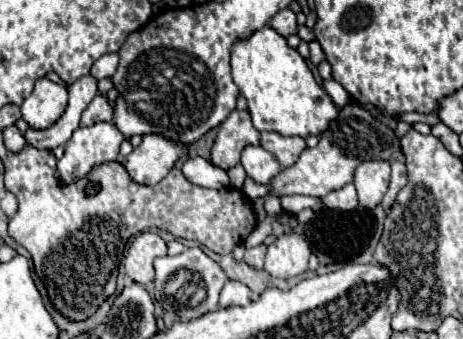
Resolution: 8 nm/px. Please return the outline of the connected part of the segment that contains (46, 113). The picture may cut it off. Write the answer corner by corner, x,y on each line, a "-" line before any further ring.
39,78
35,82
35,90
21,104
23,120
35,128
49,128
67,106
67,88
51,82
49,78

